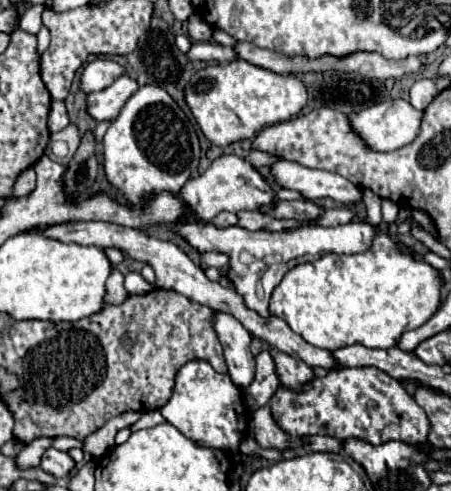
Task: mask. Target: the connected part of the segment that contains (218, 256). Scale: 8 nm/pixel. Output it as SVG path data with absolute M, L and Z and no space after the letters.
M209 251L209 253L203 253L201 257L201 267L215 267L215 269L221 269L223 265L229 263L229 255L227 253L221 253L221 251Z

